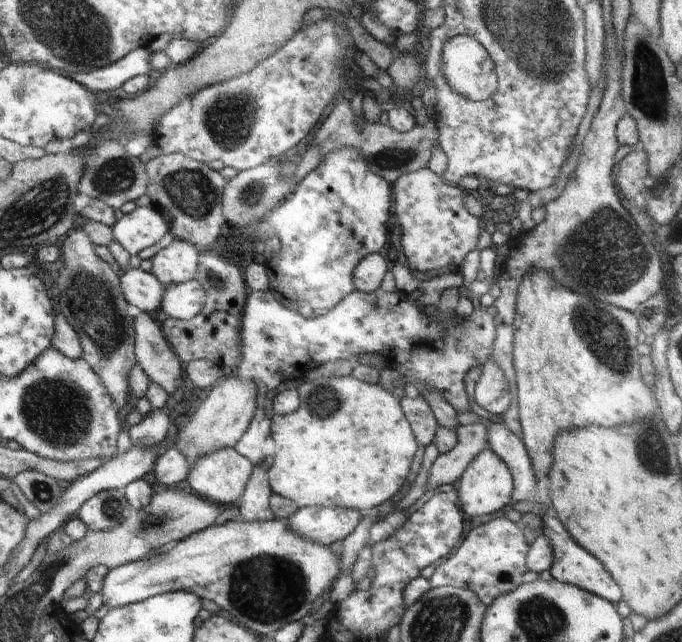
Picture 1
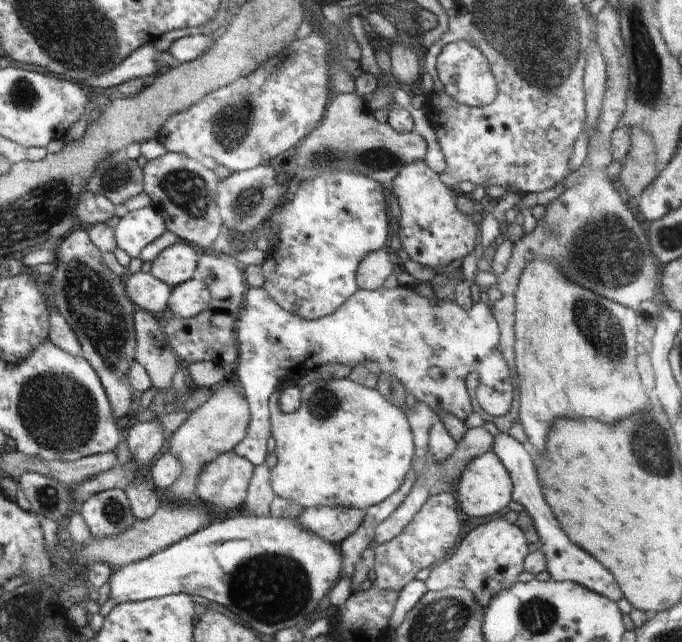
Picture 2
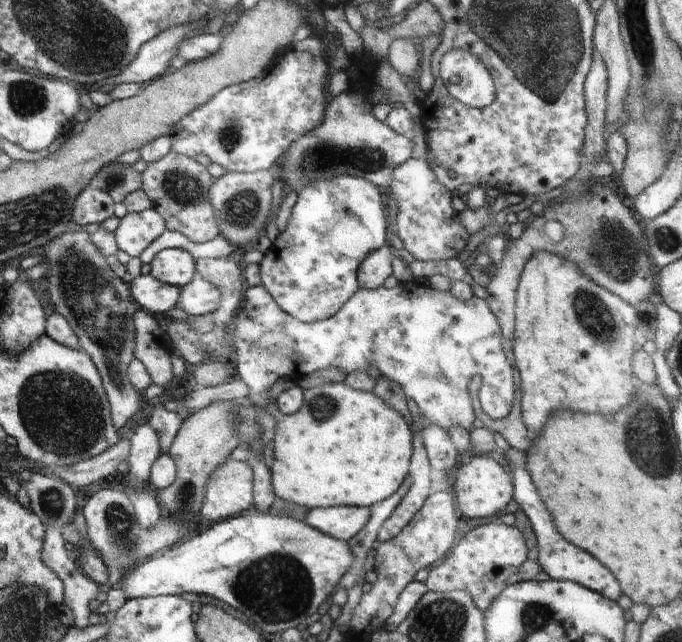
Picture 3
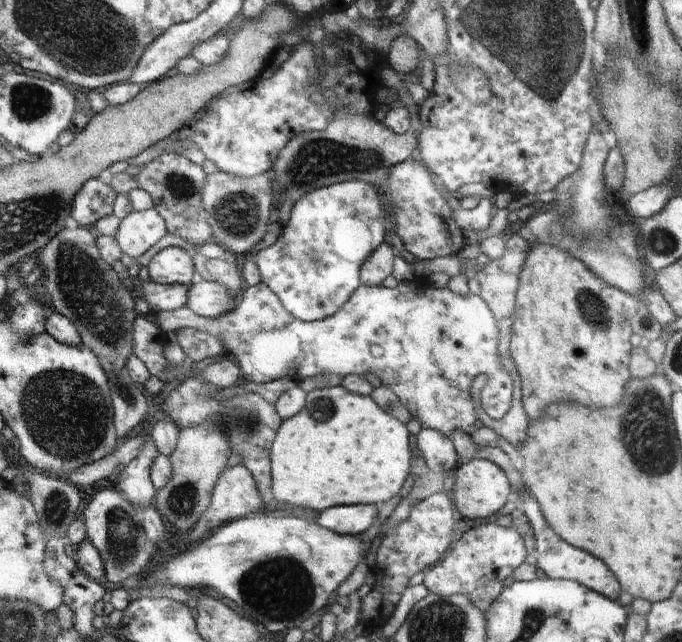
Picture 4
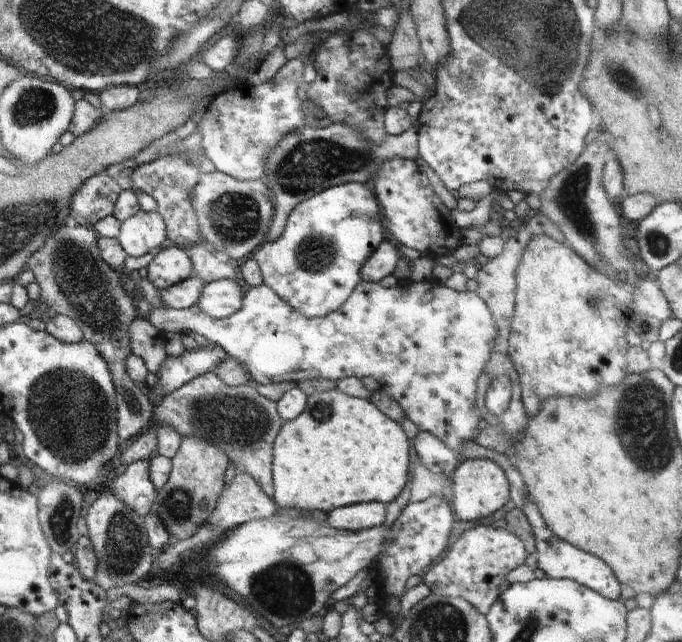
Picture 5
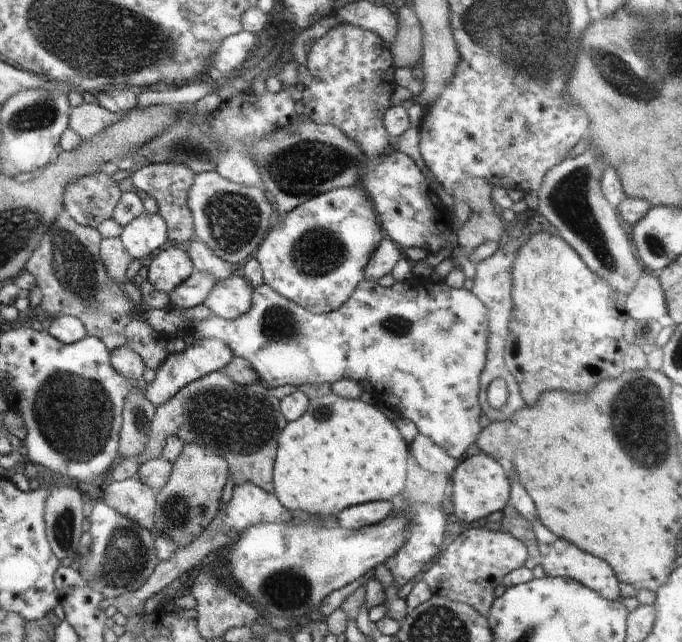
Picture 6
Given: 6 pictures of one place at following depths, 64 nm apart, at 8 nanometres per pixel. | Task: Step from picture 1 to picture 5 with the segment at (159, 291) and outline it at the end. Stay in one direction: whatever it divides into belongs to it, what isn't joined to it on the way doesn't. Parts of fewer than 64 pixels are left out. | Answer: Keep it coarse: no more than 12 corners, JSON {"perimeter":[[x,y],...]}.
{"perimeter":[[196,275],[160,290],[168,307],[196,308],[208,282]]}

